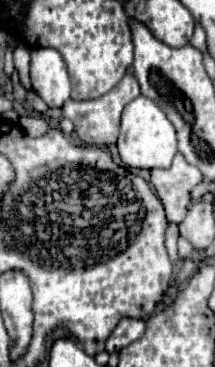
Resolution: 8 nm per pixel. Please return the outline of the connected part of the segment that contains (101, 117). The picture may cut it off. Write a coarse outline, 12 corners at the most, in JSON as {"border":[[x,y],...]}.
{"border":[[127,73],[106,95],[68,99],[62,115],[86,145],[114,145],[122,109],[140,95]]}

